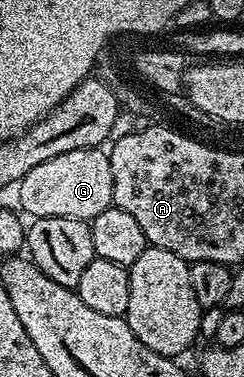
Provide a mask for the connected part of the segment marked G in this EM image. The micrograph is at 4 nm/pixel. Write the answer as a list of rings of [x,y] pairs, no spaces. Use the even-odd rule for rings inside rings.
[[[99,148],[75,149],[54,159],[46,159],[21,179],[19,189],[19,208],[25,214],[28,212],[29,218],[65,217],[91,222],[93,217],[112,205],[112,172],[108,153]]]

